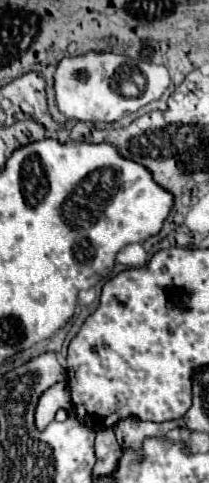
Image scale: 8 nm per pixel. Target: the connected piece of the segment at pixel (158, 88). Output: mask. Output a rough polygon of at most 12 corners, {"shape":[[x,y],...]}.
{"shape":[[118,54],[62,58],[58,110],[116,122],[170,86],[164,66]]}

